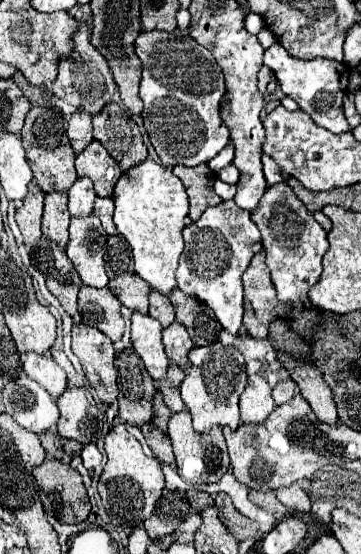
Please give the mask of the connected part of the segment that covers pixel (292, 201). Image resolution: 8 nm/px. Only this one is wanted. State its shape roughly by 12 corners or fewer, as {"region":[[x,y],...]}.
{"region":[[286,183],[266,189],[252,221],[286,323],[310,341],[334,313],[308,291],[328,235]]}

